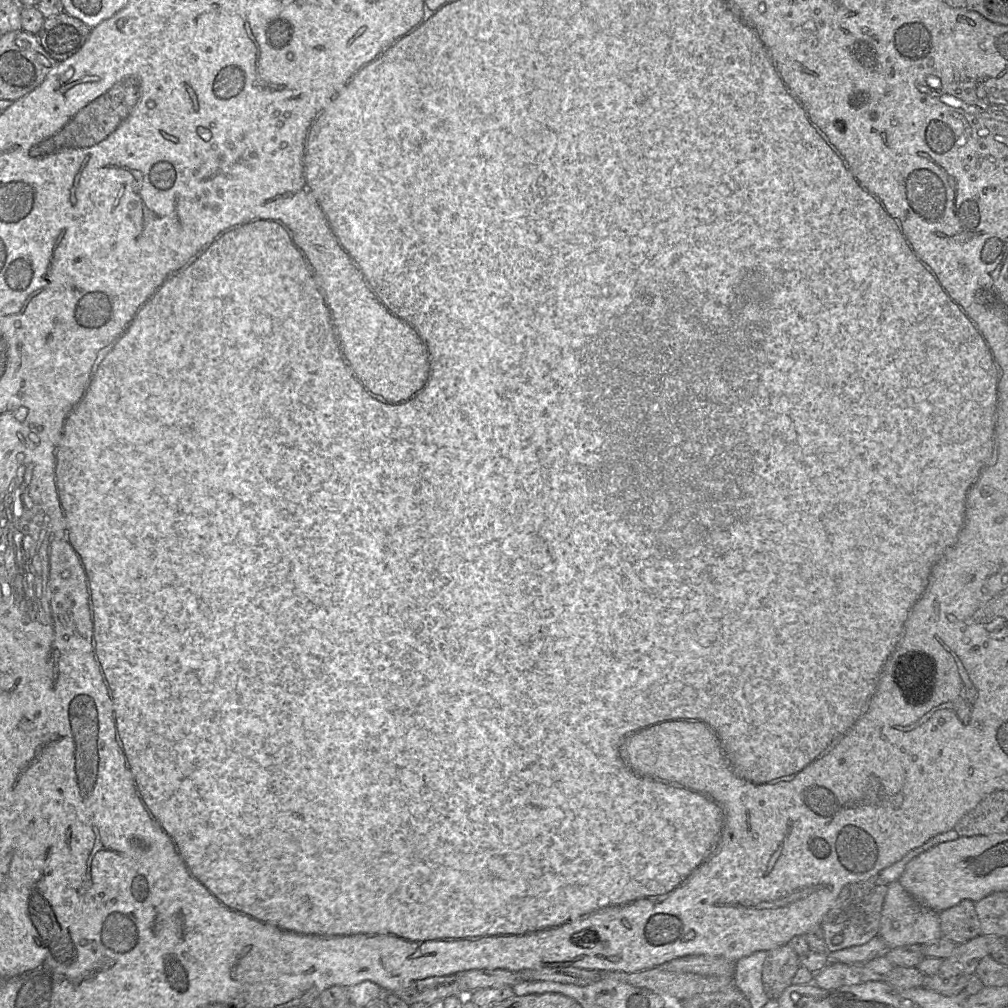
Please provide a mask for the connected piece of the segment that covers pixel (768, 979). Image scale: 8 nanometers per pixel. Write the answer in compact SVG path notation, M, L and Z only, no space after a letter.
M788 944L766 951L762 967L762 983L769 1000L778 1000L783 991L792 985L799 968L799 955Z

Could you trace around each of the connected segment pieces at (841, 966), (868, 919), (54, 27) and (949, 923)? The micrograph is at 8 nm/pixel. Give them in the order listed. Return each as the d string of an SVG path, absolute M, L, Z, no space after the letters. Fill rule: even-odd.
M829 962L821 971L814 973L812 983L822 989L837 989L861 983L860 965Z
M878 875L848 884L841 890L834 905L821 920L828 952L865 944L878 935L887 890L888 884L881 882Z
M62 12L45 18L37 34L44 50L57 62L76 53L89 37L91 28L78 18Z
M962 900L939 912L939 922L942 937L956 945L966 943L981 934L975 902L971 900Z

